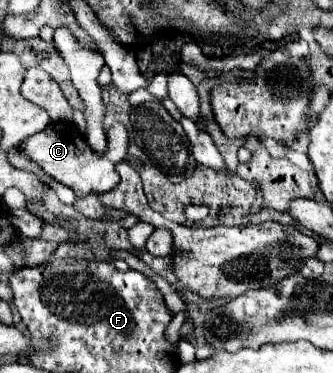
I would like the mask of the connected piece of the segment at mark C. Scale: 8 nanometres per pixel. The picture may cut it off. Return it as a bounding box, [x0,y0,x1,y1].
[20,122,128,198]

